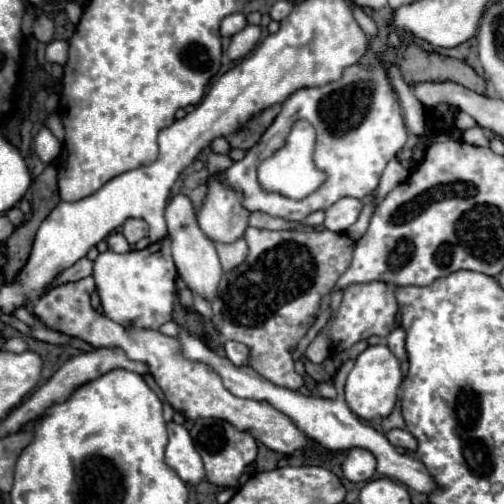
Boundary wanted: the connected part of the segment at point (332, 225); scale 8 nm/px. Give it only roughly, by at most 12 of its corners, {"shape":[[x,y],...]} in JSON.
{"shape":[[341,198],[325,210],[323,226],[345,232],[363,208],[357,198]]}

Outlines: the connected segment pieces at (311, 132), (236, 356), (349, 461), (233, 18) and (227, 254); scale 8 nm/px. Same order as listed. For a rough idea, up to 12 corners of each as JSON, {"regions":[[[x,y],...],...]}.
{"regions":[[[297,120],[257,168],[259,186],[303,200],[323,182],[317,134]],[[225,342],[225,354],[235,366],[247,366],[247,346]],[[351,448],[341,470],[349,482],[367,482],[375,456]],[[231,14],[221,22],[221,36],[233,36],[247,26],[243,14]],[[247,244],[217,246],[223,270],[231,272],[247,258]]]}

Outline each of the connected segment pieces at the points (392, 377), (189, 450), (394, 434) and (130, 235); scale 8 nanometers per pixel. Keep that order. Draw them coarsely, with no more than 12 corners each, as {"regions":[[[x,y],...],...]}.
{"regions":[[[369,346],[345,382],[361,420],[387,418],[403,382],[387,346]],[[169,422],[165,462],[197,486],[205,470],[187,428]],[[389,430],[385,438],[397,448],[415,450],[415,438],[407,430]],[[129,220],[121,226],[121,234],[129,244],[137,244],[147,236],[147,222]]]}

